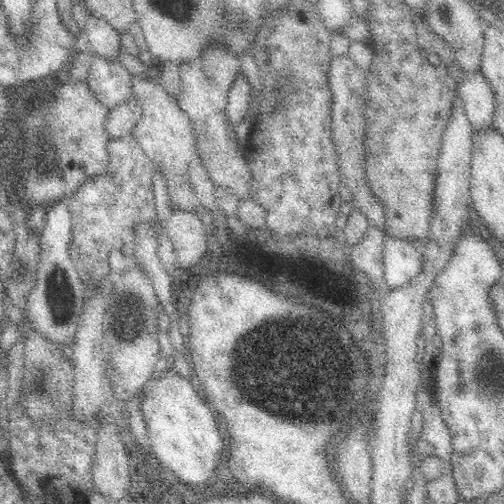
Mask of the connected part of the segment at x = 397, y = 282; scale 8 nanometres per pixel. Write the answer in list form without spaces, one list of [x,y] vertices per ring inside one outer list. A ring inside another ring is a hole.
[[[386,235],[382,245],[383,279],[386,289],[403,287],[421,269],[422,257],[411,245],[410,239],[399,239]]]

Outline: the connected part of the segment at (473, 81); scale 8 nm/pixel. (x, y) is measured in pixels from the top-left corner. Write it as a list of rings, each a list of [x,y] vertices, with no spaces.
[[[464,71],[459,78],[458,100],[473,129],[493,124],[495,96],[490,81],[479,71]]]

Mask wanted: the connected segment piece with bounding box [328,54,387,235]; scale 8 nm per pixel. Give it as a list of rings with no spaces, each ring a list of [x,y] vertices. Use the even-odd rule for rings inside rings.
[[[346,54],[332,60],[328,74],[330,89],[332,89],[332,137],[336,141],[336,153],[340,157],[340,171],[342,171],[343,186],[351,190],[352,206],[366,218],[366,223],[372,228],[386,235],[387,219],[384,209],[371,190],[366,186],[363,169],[363,152],[361,147],[364,130],[362,82],[364,72],[358,68]]]

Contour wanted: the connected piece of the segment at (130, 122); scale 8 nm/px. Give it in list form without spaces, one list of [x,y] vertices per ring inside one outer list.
[[[131,97],[109,111],[104,123],[108,140],[130,135],[140,115],[139,104]]]

